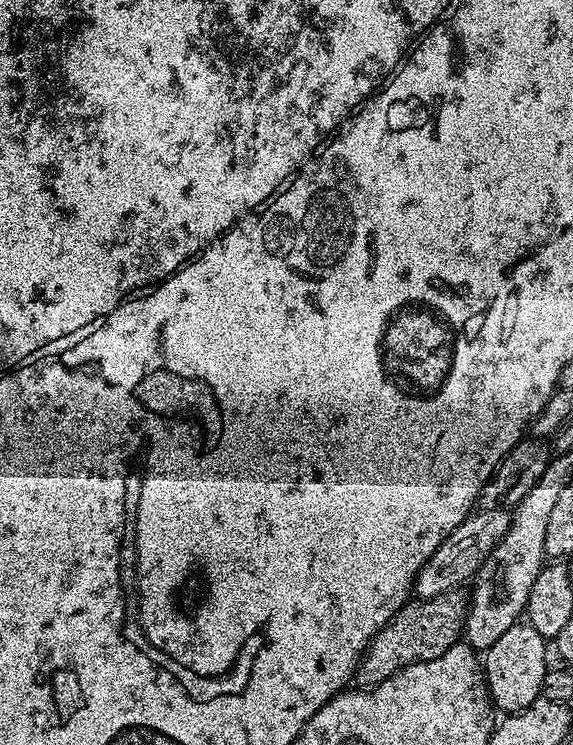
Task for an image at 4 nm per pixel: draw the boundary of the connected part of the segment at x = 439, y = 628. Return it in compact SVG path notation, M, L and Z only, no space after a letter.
M457 590L438 594L433 600L417 599L405 604L389 624L381 627L369 644L368 651L356 670L355 683L360 683L357 685L361 689L375 688L406 666L446 654L450 646L458 643L458 637L464 631L464 620L468 616L469 597L462 593L463 591Z

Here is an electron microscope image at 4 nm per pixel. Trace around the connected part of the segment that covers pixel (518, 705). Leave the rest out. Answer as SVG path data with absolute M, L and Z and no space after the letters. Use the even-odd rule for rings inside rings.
M518 622L494 642L482 656L484 679L488 681L488 693L492 696L492 703L501 713L511 714L520 712L524 708L541 699L542 678L546 678L550 661L546 637L538 634L527 622Z

